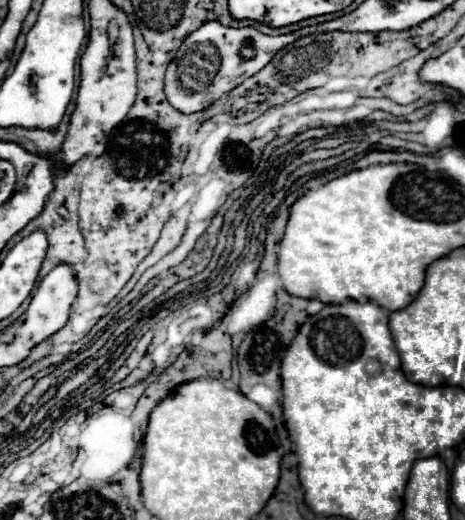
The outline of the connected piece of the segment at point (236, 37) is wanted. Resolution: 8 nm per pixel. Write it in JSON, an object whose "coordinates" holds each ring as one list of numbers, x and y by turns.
{"coordinates":[[208,21,194,33,186,37,182,47,178,49,176,59,168,65,164,93,168,103,178,109,180,113,196,113,210,107,214,101,222,97,222,93,232,91,240,79,252,77,262,71,276,51,284,45,304,37,310,29,300,29,288,35,268,37,258,33,254,27,244,29,230,29,220,25,218,21]]}

